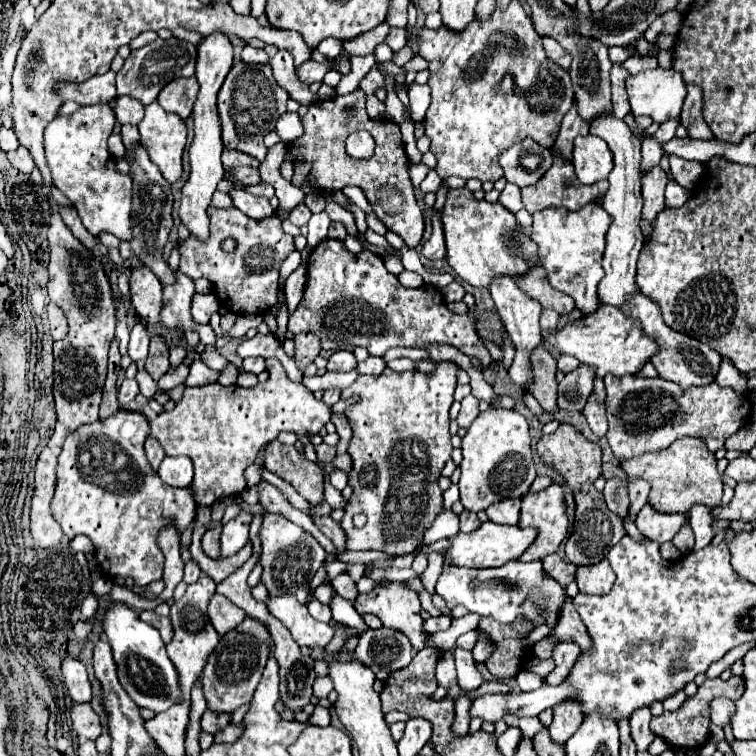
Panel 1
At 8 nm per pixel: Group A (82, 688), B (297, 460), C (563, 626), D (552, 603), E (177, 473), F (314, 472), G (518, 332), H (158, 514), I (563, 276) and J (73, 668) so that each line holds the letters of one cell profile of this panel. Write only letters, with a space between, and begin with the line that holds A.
A J
B F
C
D
E
G
H
I

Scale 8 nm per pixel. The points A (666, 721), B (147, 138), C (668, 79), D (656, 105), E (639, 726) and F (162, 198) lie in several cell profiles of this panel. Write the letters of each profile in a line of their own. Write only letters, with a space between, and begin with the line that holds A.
A
B
C D
E
F

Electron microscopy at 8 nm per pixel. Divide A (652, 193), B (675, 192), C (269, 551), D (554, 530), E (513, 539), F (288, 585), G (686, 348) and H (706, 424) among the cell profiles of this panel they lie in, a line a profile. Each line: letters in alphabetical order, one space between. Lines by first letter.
A
B
C F
D
E
G
H

